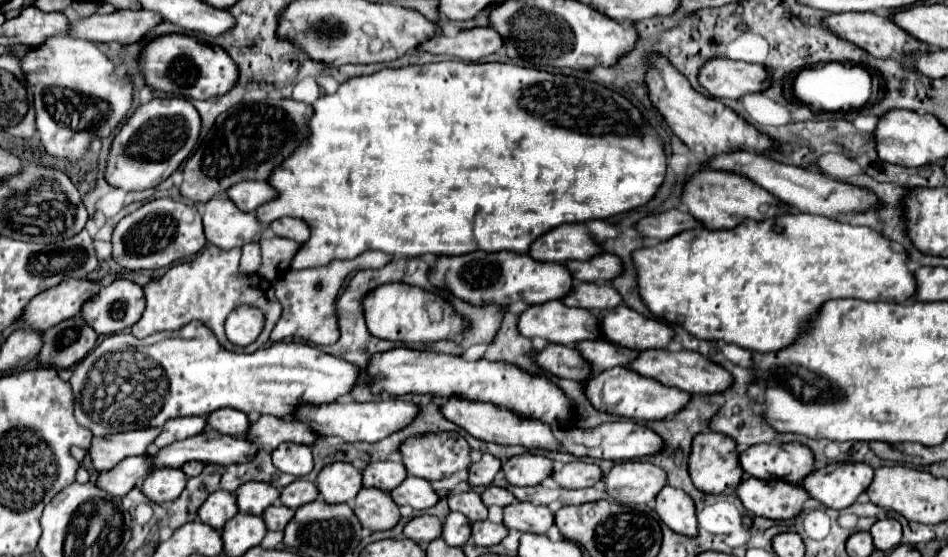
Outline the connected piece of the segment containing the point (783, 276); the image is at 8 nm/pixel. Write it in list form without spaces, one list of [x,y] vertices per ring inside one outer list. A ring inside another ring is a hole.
[[[804,212],[788,214],[788,216],[784,214],[784,216],[776,218],[776,222],[744,220],[744,222],[740,222],[740,226],[736,226],[732,230],[710,232],[706,228],[692,228],[692,230],[676,234],[670,240],[660,242],[652,248],[638,248],[636,252],[632,252],[632,262],[634,262],[634,268],[636,268],[640,300],[644,302],[644,306],[654,316],[666,320],[668,324],[682,326],[686,332],[690,332],[692,336],[696,336],[700,340],[724,340],[724,342],[736,344],[736,346],[752,350],[752,352],[776,352],[776,350],[792,344],[800,336],[800,332],[804,330],[806,318],[810,318],[820,308],[820,302],[826,302],[826,300],[832,300],[832,298],[858,298],[858,300],[866,300],[866,302],[906,302],[906,300],[910,300],[910,296],[916,290],[916,282],[912,278],[912,272],[906,266],[906,258],[908,258],[906,252],[890,250],[888,240],[868,226],[848,226],[848,224],[834,222],[832,218],[810,216],[810,214],[804,214]],[[776,226],[780,226],[782,232],[776,232]]]

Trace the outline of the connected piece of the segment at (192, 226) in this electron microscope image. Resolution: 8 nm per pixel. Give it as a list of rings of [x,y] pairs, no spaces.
[[[172,198],[150,200],[116,224],[112,244],[114,244],[112,256],[124,270],[166,268],[172,262],[188,258],[204,248],[206,238],[202,230],[202,216],[194,208],[194,204],[184,200]]]

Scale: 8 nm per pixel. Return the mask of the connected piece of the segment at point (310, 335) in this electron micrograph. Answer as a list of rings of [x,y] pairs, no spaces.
[[[364,252],[360,256],[356,256],[354,260],[334,260],[326,266],[320,268],[308,268],[308,270],[290,270],[286,272],[286,276],[278,278],[274,282],[274,290],[276,290],[276,298],[280,300],[284,312],[282,318],[278,320],[278,324],[274,326],[270,340],[278,342],[278,340],[286,340],[292,336],[300,336],[312,344],[318,346],[330,346],[338,342],[338,334],[340,328],[336,324],[336,296],[346,280],[346,276],[354,270],[362,270],[362,268],[380,268],[390,260],[388,254],[382,252]]]

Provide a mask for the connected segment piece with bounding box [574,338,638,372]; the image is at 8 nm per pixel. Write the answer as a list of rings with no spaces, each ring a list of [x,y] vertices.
[[[598,338],[596,342],[578,342],[574,346],[580,356],[590,364],[592,370],[608,370],[614,366],[628,366],[636,358],[636,350],[628,350],[624,346],[616,346],[608,340]]]

